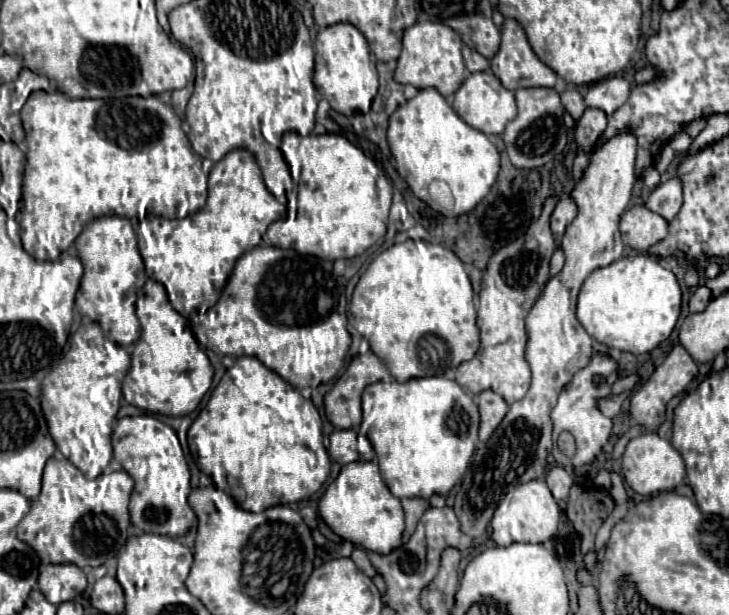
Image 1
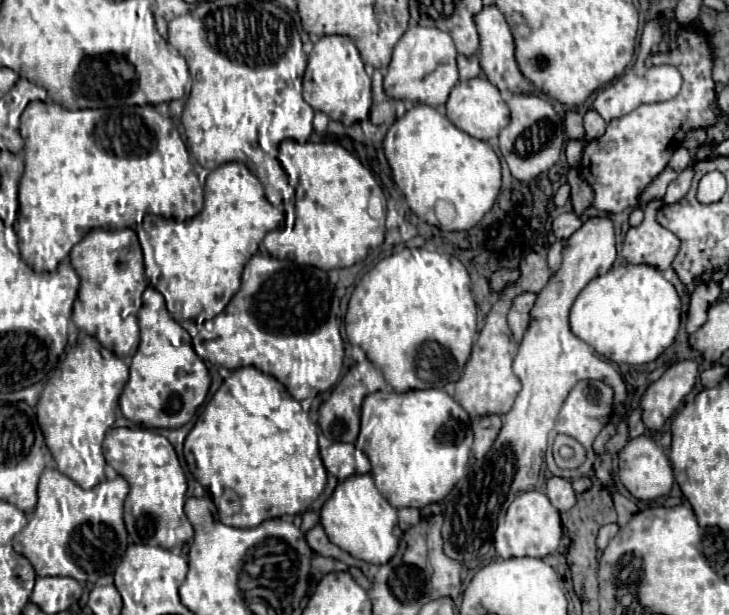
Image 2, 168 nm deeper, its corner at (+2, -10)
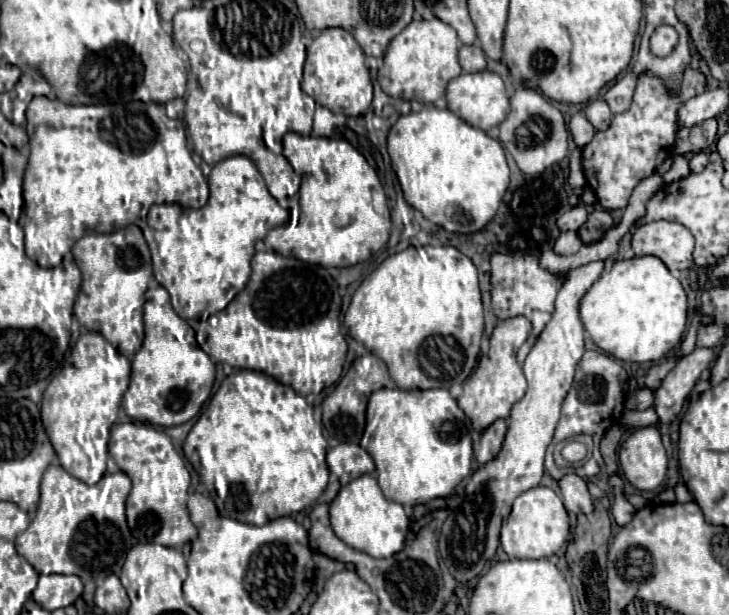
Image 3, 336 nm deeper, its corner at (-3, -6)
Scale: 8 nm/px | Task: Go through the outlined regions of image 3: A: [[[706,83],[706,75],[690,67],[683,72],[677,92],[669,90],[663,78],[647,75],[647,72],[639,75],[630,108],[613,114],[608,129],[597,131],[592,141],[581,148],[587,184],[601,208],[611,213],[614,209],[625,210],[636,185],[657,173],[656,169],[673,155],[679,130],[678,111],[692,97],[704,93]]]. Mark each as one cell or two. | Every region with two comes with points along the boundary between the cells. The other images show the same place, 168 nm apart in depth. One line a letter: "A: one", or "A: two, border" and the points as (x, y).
A: one

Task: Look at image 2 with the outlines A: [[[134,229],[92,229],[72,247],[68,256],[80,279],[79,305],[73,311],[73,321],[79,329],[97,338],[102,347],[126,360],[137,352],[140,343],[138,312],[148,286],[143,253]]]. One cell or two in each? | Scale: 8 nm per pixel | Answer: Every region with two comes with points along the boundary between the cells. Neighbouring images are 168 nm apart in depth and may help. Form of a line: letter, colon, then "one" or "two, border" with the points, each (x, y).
A: one

